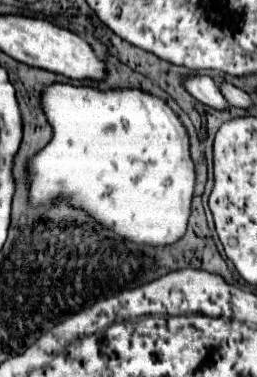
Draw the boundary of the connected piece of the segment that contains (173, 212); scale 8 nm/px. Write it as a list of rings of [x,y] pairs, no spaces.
[[[50,85],[42,95],[42,109],[54,127],[52,141],[32,159],[28,175],[32,179],[30,185],[30,205],[52,205],[58,195],[70,195],[70,201],[74,207],[84,209],[88,215],[98,219],[104,227],[112,229],[122,239],[130,239],[136,243],[148,243],[148,245],[168,245],[178,241],[186,233],[188,217],[190,217],[190,203],[194,195],[194,163],[190,159],[190,141],[184,125],[174,115],[174,111],[158,97],[152,97],[150,93],[144,93],[140,89],[112,89],[112,91],[98,91],[92,87],[72,87],[72,85]]]

